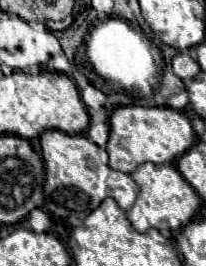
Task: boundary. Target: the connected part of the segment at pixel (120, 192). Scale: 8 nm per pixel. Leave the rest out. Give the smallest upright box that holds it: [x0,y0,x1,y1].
[41,131,139,219]

